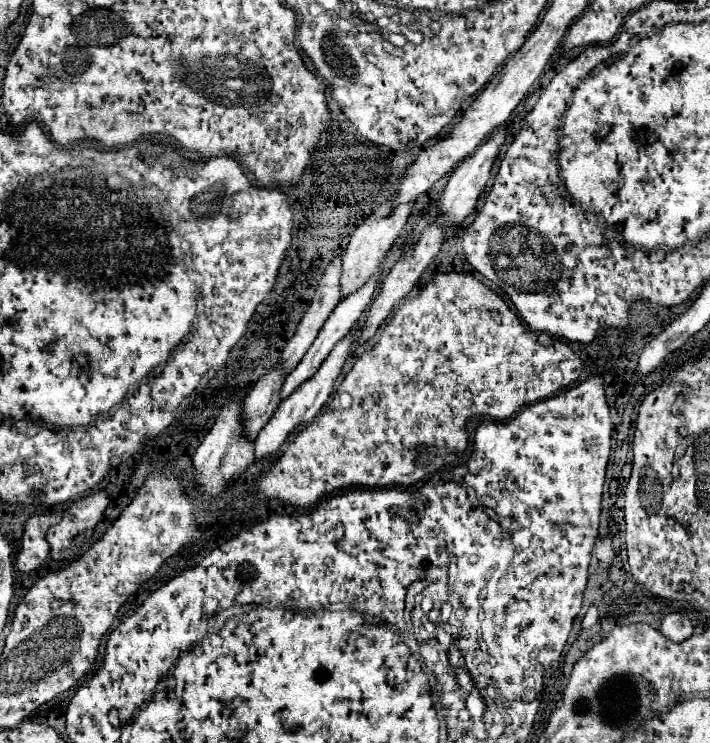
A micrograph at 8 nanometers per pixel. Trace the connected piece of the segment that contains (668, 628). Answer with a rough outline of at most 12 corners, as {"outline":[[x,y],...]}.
{"outline":[[670,613],[660,631],[674,643],[692,637],[692,623],[686,615]]}

